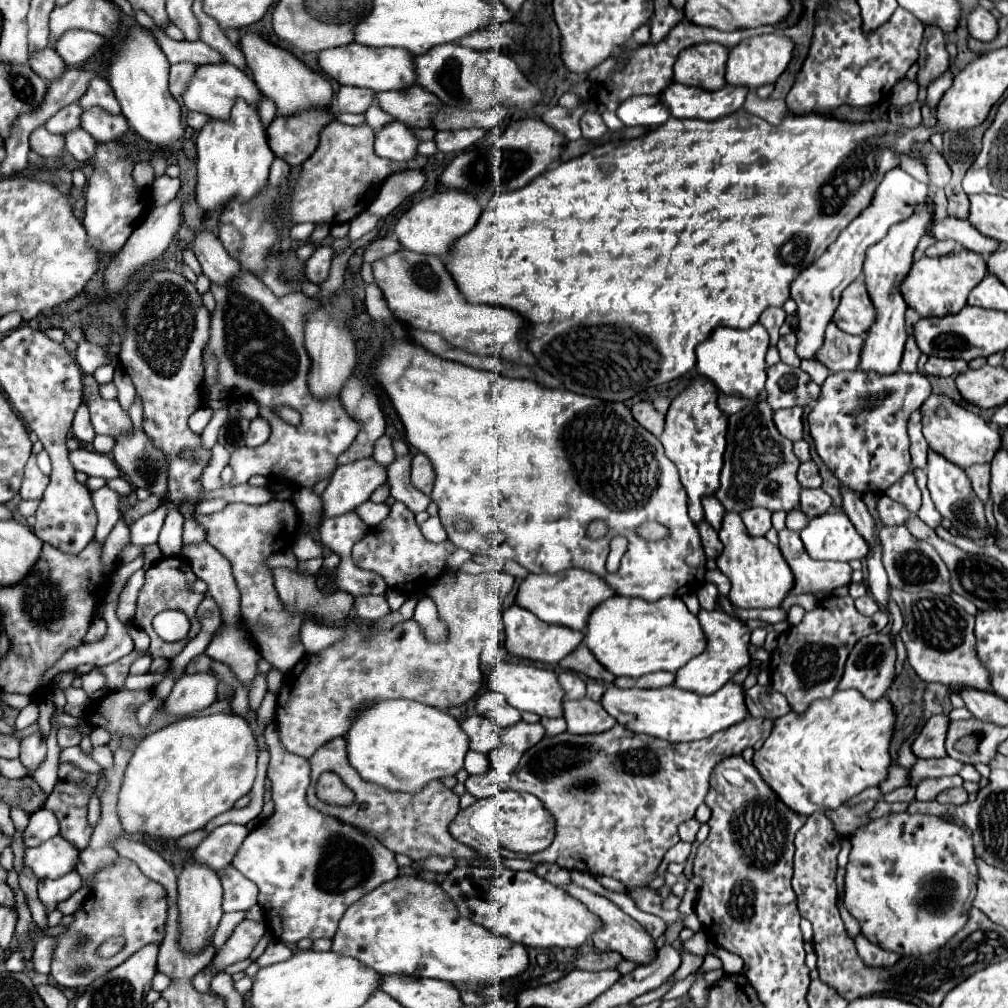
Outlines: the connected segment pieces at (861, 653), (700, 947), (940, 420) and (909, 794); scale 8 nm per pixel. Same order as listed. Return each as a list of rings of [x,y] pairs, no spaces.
[[[877,632],[861,638],[847,658],[845,672],[837,684],[837,690],[853,688],[853,690],[859,690],[861,696],[865,696],[867,700],[879,700],[885,694],[885,690],[891,686],[891,680],[895,674],[895,658],[897,658],[897,652],[889,642],[889,634]]]
[[[697,932],[691,940],[687,940],[685,942],[685,950],[689,950],[689,952],[693,952],[693,954],[703,958],[703,954],[707,950],[707,938],[703,936],[703,932]]]
[[[931,394],[925,400],[921,414],[923,414],[923,434],[929,446],[963,470],[967,470],[973,464],[989,464],[1001,448],[1001,434],[995,428],[991,428],[989,424],[985,424],[983,418],[959,406],[947,396]]]
[[[905,786],[905,788],[897,788],[889,794],[885,794],[887,802],[911,802],[915,800],[915,788],[913,786]]]

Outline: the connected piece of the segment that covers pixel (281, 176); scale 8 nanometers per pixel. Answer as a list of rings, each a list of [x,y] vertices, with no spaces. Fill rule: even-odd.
[[[275,158],[273,164],[271,164],[271,170],[269,170],[269,180],[271,180],[271,186],[279,186],[289,174],[289,164],[281,158]]]

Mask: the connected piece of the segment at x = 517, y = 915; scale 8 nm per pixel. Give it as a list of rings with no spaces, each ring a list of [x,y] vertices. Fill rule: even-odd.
[[[463,866],[453,868],[441,888],[457,904],[463,918],[469,918],[493,934],[527,948],[579,948],[601,926],[599,920],[579,904],[579,900],[533,872],[515,872],[493,866]]]

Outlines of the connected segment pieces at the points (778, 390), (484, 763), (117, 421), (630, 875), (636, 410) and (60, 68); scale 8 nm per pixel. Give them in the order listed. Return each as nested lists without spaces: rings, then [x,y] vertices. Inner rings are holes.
[[[783,362],[767,370],[765,388],[769,392],[767,402],[773,410],[807,406],[819,398],[819,386],[811,380],[811,376],[801,368],[787,366]]]
[[[467,752],[465,756],[465,770],[469,774],[483,774],[489,768],[489,758],[481,752]]]
[[[85,376],[85,400],[91,412],[91,424],[97,434],[117,436],[121,432],[129,432],[133,428],[127,412],[119,406],[117,400],[103,400],[97,390],[97,380],[93,376]]]
[[[749,716],[749,718],[741,720],[739,724],[727,728],[727,730],[723,730],[723,732],[717,732],[715,736],[709,736],[709,738],[703,738],[703,740],[697,740],[697,742],[687,742],[687,744],[671,744],[671,742],[665,742],[665,740],[659,740],[659,738],[653,738],[653,736],[635,736],[631,730],[627,730],[627,728],[623,728],[623,726],[619,726],[619,724],[613,726],[611,730],[599,732],[599,734],[583,734],[583,736],[577,736],[577,734],[561,732],[561,734],[557,734],[557,736],[543,736],[541,742],[537,742],[535,746],[531,746],[531,748],[521,756],[519,766],[517,766],[517,770],[513,772],[515,788],[497,789],[501,791],[513,790],[517,792],[531,792],[531,794],[539,796],[539,800],[543,800],[543,804],[557,816],[557,820],[567,820],[567,822],[559,822],[559,824],[557,824],[557,836],[555,836],[555,840],[553,840],[553,844],[551,844],[547,850],[543,850],[543,852],[539,852],[539,854],[533,854],[533,856],[521,856],[521,854],[515,854],[515,852],[505,850],[503,846],[488,846],[488,842],[491,840],[491,827],[495,827],[495,820],[491,820],[491,814],[489,813],[475,813],[473,805],[464,810],[460,810],[450,824],[449,832],[455,840],[473,848],[479,856],[487,856],[487,858],[493,858],[493,860],[497,860],[497,856],[501,856],[501,858],[521,858],[521,860],[531,860],[531,862],[549,862],[549,864],[557,864],[559,868],[565,868],[565,870],[581,870],[581,872],[589,872],[589,874],[593,874],[593,876],[613,876],[613,878],[621,880],[623,884],[627,884],[627,886],[633,890],[631,896],[633,896],[633,900],[637,902],[637,906],[639,906],[643,912],[655,914],[655,916],[663,918],[665,922],[675,922],[675,920],[679,918],[679,912],[677,912],[677,910],[671,910],[671,912],[663,910],[663,908],[661,908],[661,898],[655,894],[655,890],[647,890],[645,884],[655,878],[655,870],[657,870],[657,866],[661,864],[665,852],[667,852],[671,846],[675,846],[675,844],[679,842],[677,826],[679,826],[681,822],[685,822],[685,820],[691,820],[691,818],[695,816],[695,810],[699,808],[699,804],[705,800],[705,796],[707,796],[707,792],[709,792],[711,770],[715,768],[715,764],[717,764],[719,760],[723,760],[725,756],[729,756],[729,754],[741,754],[743,748],[753,746],[753,744],[755,744],[757,740],[761,740],[761,738],[767,738],[769,732],[771,732],[771,728],[773,728],[773,720],[767,720],[767,718],[751,718],[751,716]]]
[[[637,402],[633,408],[633,416],[635,420],[645,428],[649,430],[651,434],[655,436],[661,436],[663,432],[663,426],[665,426],[665,416],[661,416],[651,402]]]
[[[49,46],[43,50],[33,50],[29,54],[29,66],[45,80],[55,80],[65,72],[65,62],[59,60],[59,54]]]

